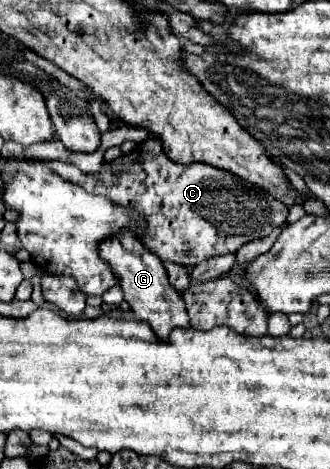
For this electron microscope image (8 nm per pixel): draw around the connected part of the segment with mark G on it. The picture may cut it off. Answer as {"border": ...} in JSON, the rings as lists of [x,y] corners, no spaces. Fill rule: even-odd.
{"border":[[[132,234],[114,236],[100,244],[100,256],[112,266],[114,274],[120,280],[124,290],[124,300],[130,304],[132,312],[148,322],[160,340],[168,340],[174,328],[188,328],[190,320],[186,314],[186,304],[178,290],[174,290],[168,282],[168,274],[158,256],[154,256],[148,248],[144,248]]]}

